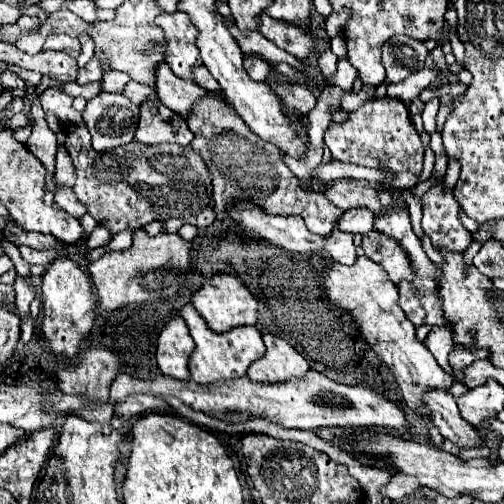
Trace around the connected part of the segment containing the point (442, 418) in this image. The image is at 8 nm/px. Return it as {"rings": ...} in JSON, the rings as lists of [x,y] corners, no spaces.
{"rings":[[[429,388],[423,394],[423,404],[429,412],[429,422],[437,426],[443,438],[449,438],[459,448],[471,448],[483,444],[479,432],[461,418],[453,394],[441,388]]]}

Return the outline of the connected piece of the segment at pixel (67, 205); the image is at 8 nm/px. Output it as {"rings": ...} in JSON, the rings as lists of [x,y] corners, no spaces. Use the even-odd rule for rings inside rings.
{"rings":[[[57,186],[55,202],[71,216],[75,216],[75,218],[79,218],[87,213],[87,207],[79,202],[72,188],[59,188]]]}

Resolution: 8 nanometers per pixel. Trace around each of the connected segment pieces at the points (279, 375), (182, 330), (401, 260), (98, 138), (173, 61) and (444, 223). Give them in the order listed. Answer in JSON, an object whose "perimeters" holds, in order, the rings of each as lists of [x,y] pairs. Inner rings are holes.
{"perimeters":[[[[263,334],[263,342],[267,346],[267,352],[263,358],[255,360],[249,366],[249,380],[259,384],[277,384],[305,376],[309,364],[295,348],[291,348],[279,336],[271,334]]],[[[173,318],[163,328],[159,340],[157,340],[157,364],[159,370],[165,376],[177,378],[177,380],[189,380],[189,356],[193,352],[195,344],[193,338],[185,326],[183,318]]],[[[373,232],[363,238],[361,246],[365,250],[365,256],[377,262],[387,272],[389,280],[393,280],[395,286],[401,280],[411,282],[415,278],[413,266],[409,262],[409,254],[405,252],[405,248],[401,248],[401,244],[397,244],[397,240],[381,232]]],[[[103,92],[87,100],[83,122],[93,136],[93,148],[105,152],[113,146],[129,144],[135,138],[139,122],[139,106],[123,94]]],[[[163,12],[163,16],[157,16],[157,26],[165,32],[165,60],[169,68],[179,78],[191,78],[191,66],[201,64],[199,48],[195,46],[197,28],[185,12]]],[[[439,184],[439,186],[433,186],[433,188],[421,198],[421,204],[423,204],[423,218],[421,218],[423,232],[431,238],[433,246],[435,246],[437,250],[443,246],[445,250],[461,252],[461,250],[465,250],[465,248],[471,244],[471,232],[461,224],[461,220],[459,220],[459,210],[461,210],[461,206],[455,202],[455,198],[453,198],[451,192],[443,192],[443,190],[441,190],[441,184]]]]}

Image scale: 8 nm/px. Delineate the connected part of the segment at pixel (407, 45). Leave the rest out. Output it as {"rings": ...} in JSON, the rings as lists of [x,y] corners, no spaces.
{"rings":[[[393,36],[383,44],[383,66],[389,82],[403,82],[411,74],[423,70],[427,48],[409,36]]]}

